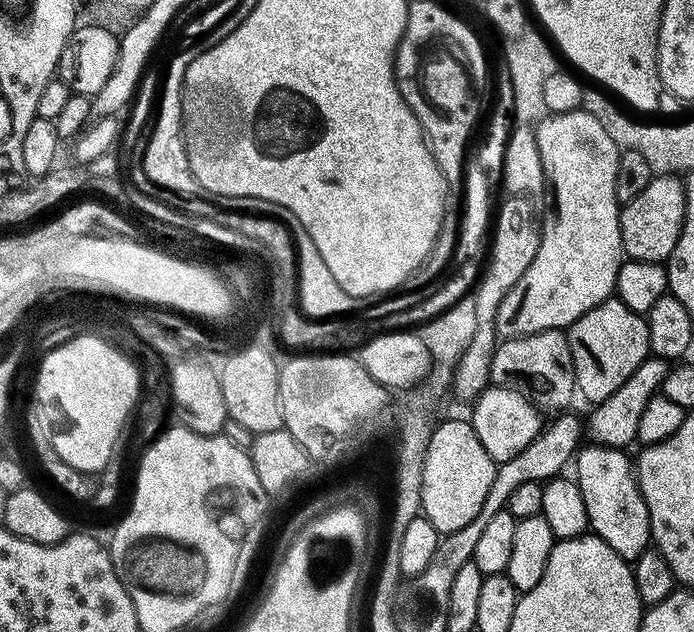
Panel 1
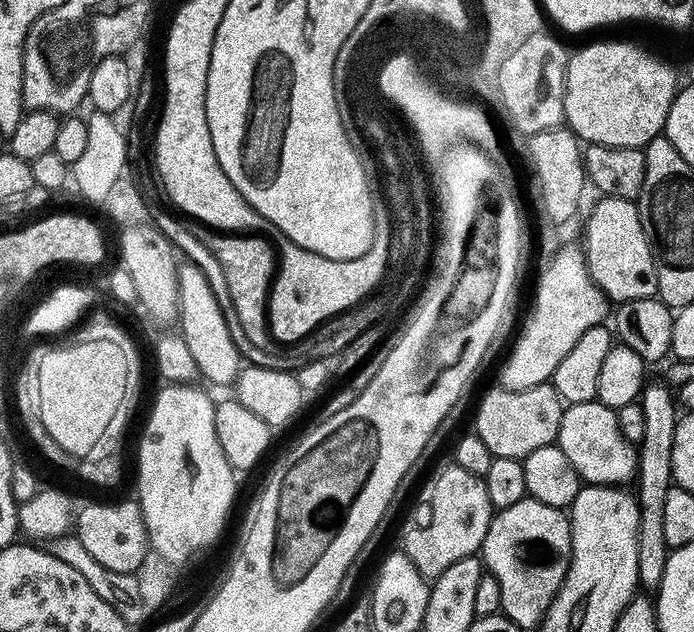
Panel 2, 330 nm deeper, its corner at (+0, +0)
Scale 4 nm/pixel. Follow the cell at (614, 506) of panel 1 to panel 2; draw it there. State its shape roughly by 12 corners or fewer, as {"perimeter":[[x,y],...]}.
{"perimeter":[[565,407],[556,444],[585,485],[624,486],[637,449],[617,409]]}

